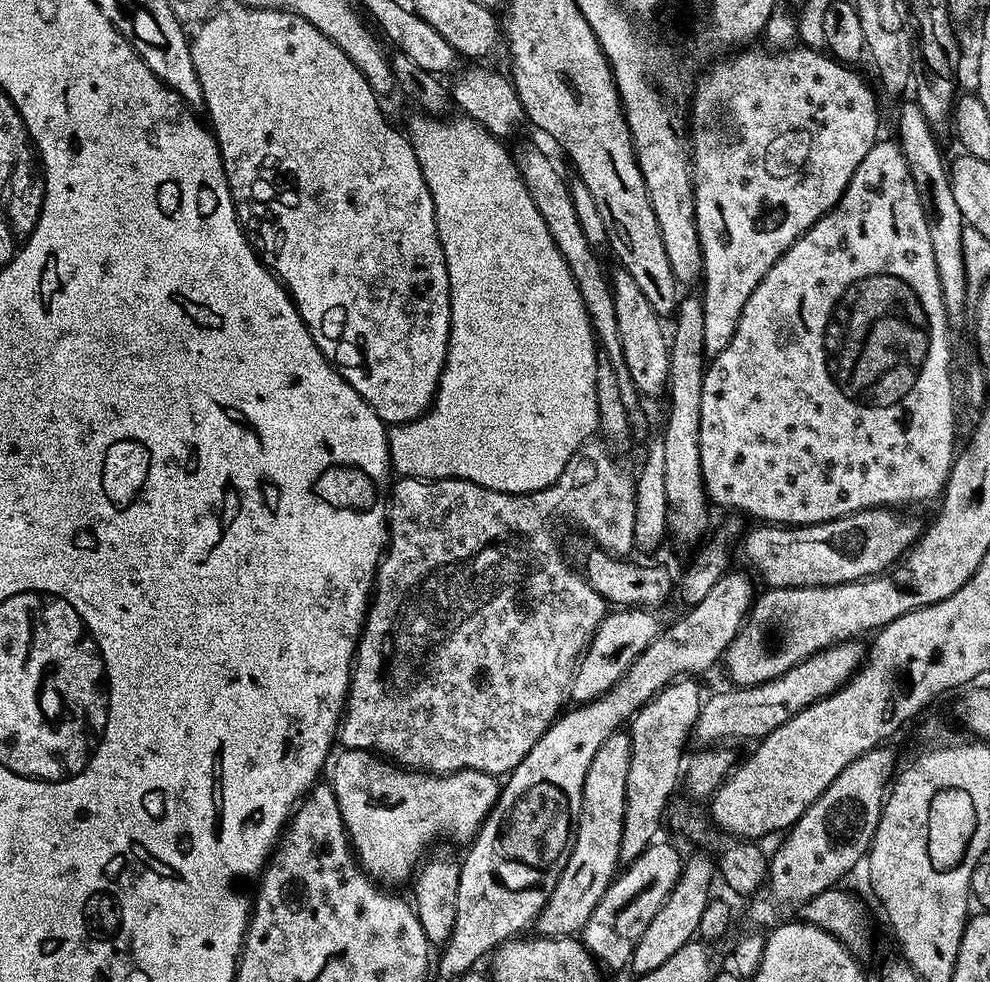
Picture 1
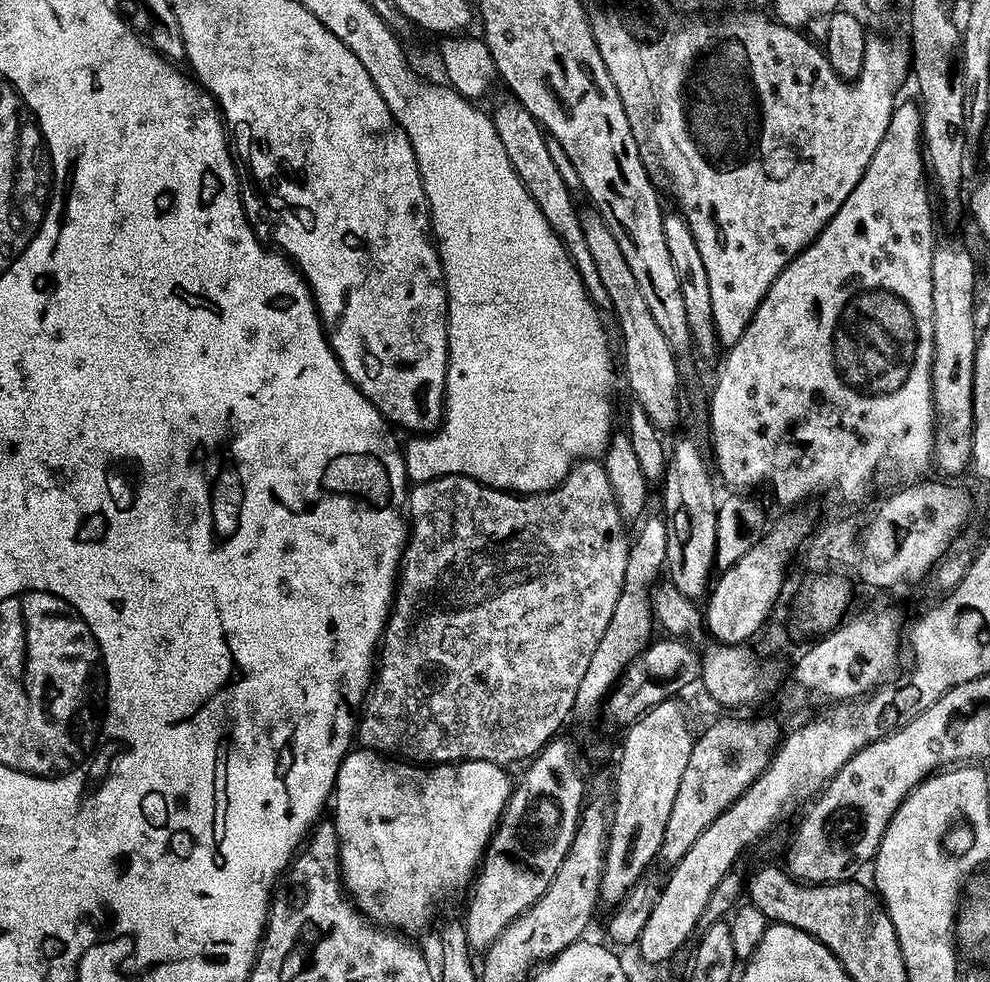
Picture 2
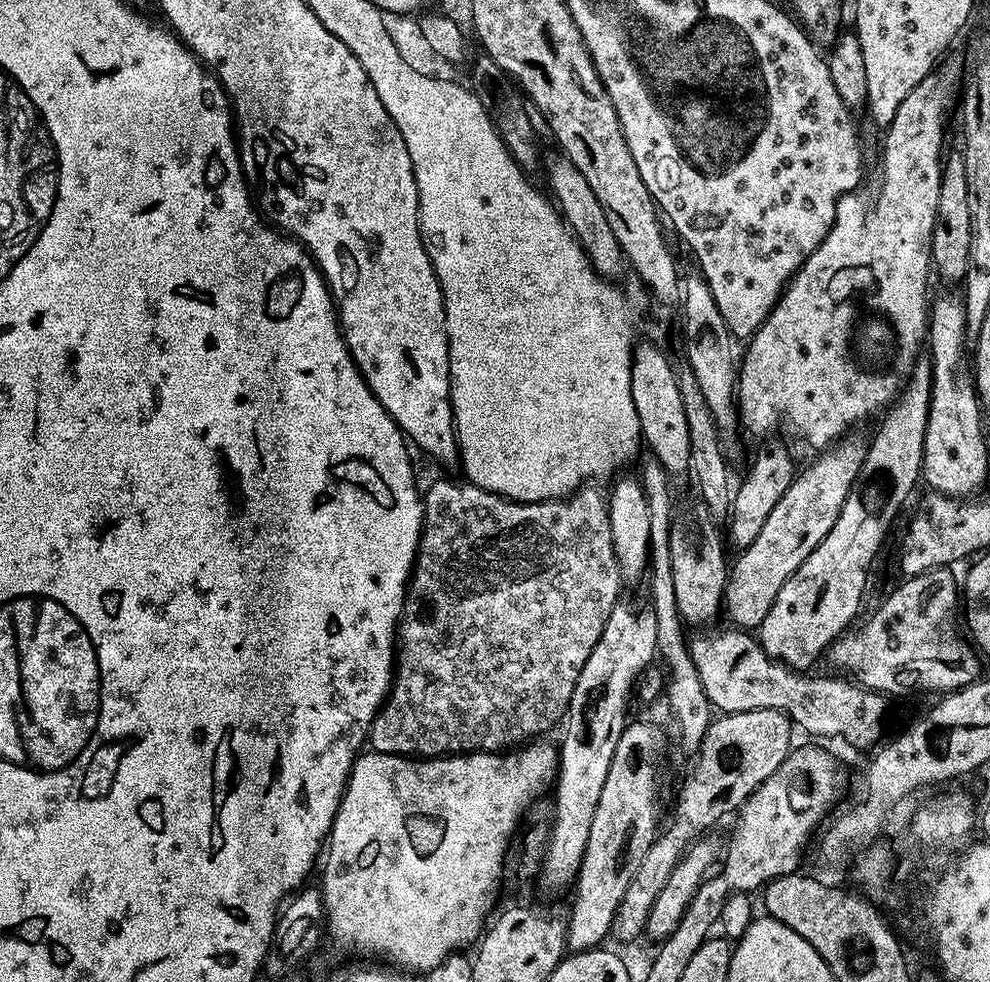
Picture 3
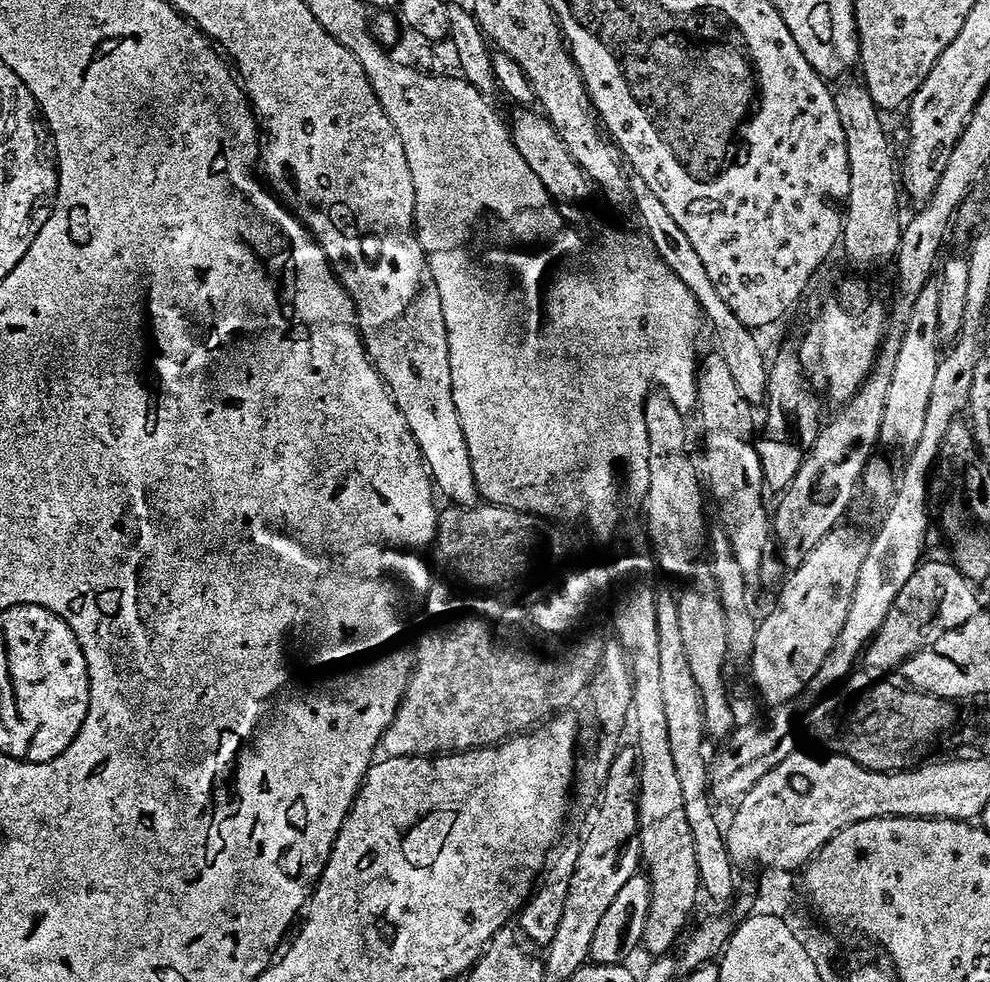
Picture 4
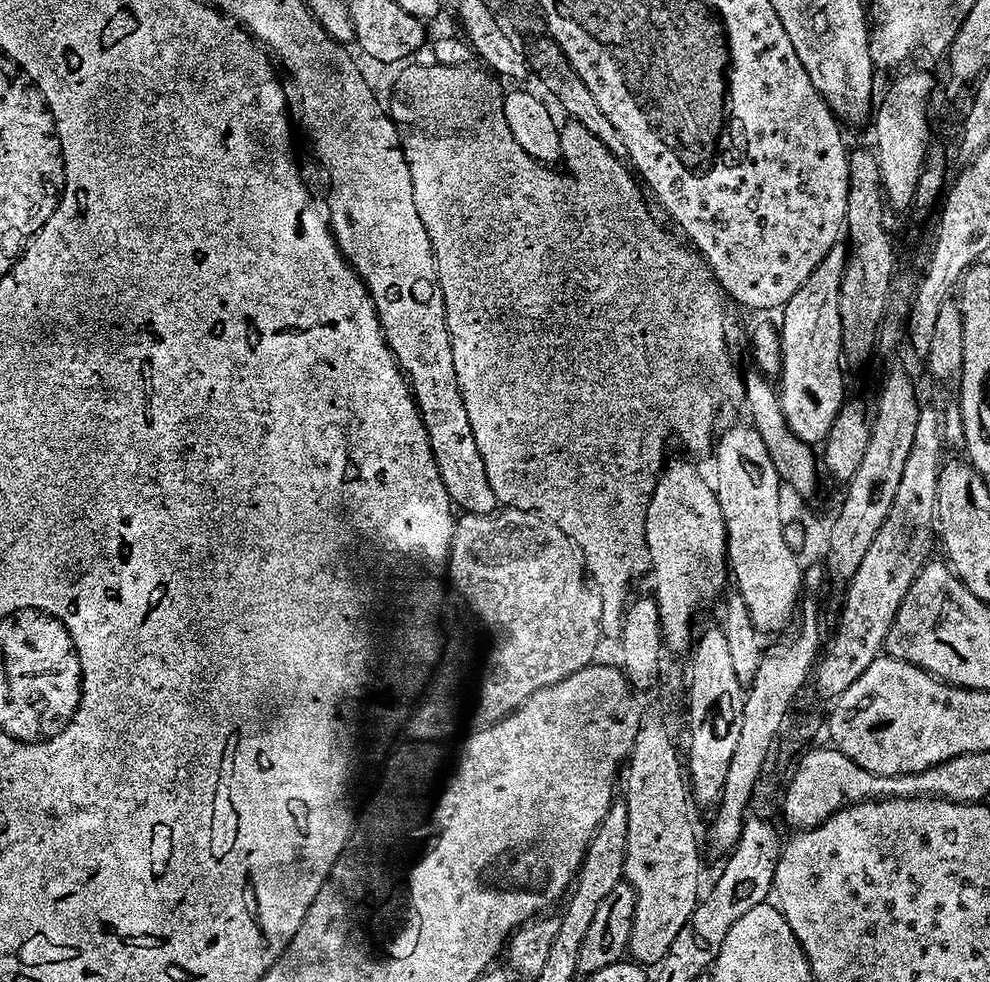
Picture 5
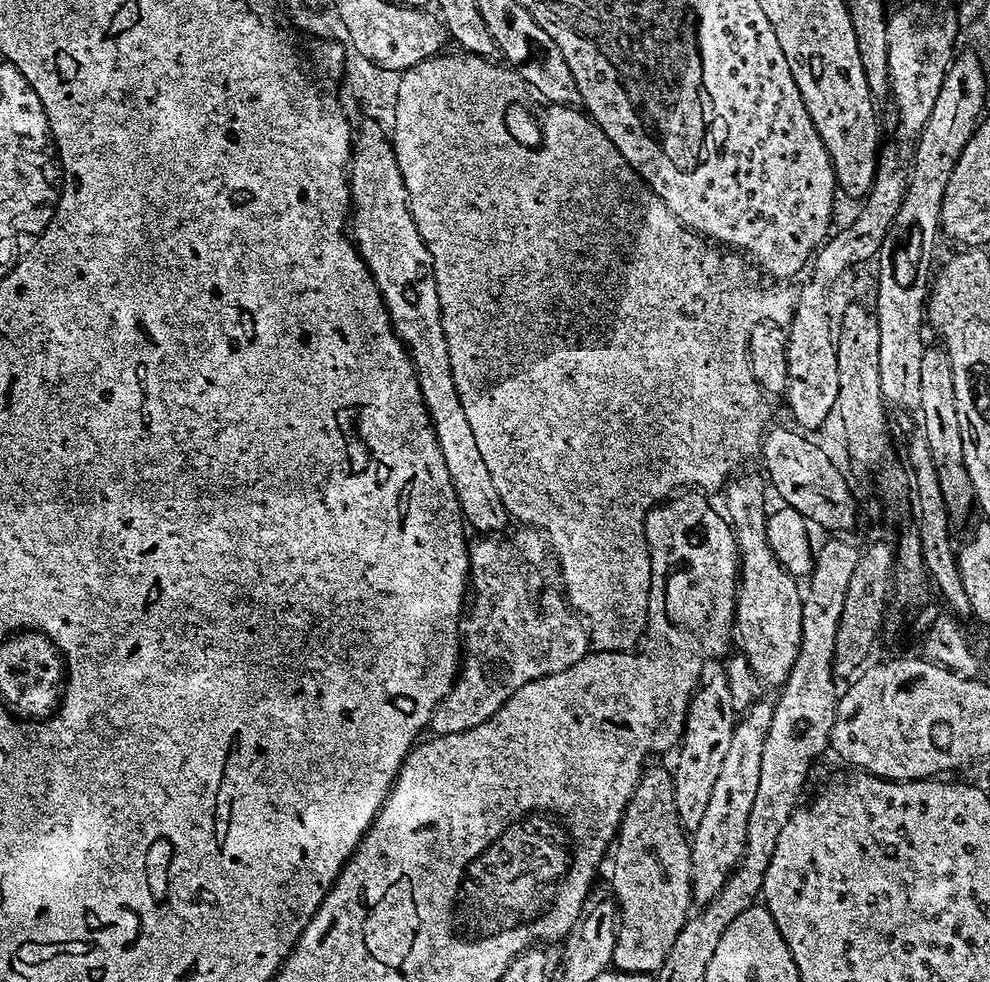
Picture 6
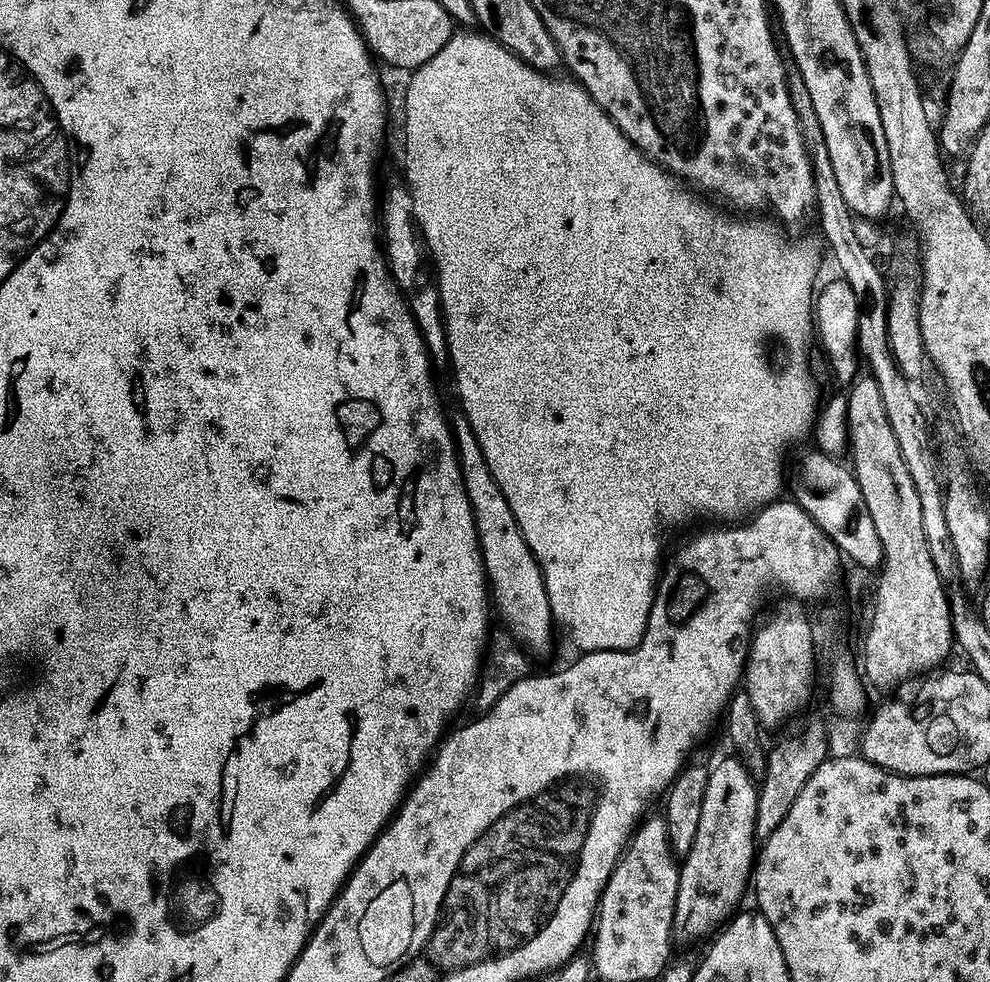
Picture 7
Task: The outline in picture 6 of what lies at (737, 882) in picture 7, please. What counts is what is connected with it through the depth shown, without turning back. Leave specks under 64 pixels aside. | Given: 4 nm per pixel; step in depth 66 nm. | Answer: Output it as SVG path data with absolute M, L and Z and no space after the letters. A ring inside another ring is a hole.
M758 702L737 723L734 742L730 744L726 762L718 774L718 782L714 782L706 815L702 822L698 822L698 830L691 833L693 905L705 906L711 903L744 856L750 806L754 806L754 794L758 794L764 736L771 728L773 709L771 703Z

